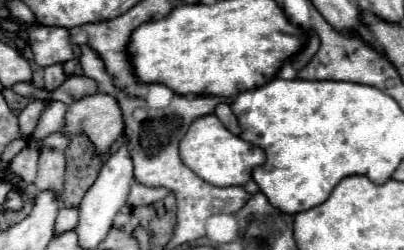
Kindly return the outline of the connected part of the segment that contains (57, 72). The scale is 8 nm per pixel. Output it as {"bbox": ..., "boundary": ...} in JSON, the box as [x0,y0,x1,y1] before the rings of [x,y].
{"bbox":[45,63,67,91],"boundary":[[[55,63],[55,65],[47,67],[47,71],[45,71],[45,89],[47,91],[57,89],[65,79],[67,79],[67,75],[63,71],[63,63]]]}

